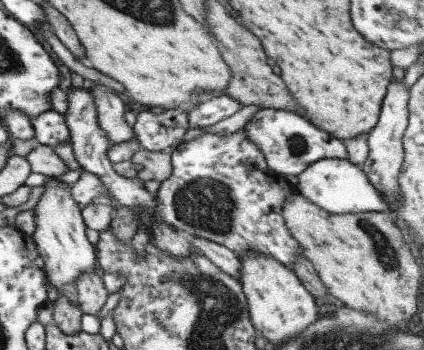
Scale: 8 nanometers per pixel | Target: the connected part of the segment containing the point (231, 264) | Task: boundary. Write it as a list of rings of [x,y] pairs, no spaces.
[[[196,235],[189,237],[195,248],[208,258],[208,260],[211,260],[218,268],[226,272],[226,274],[233,276],[235,279],[241,279],[239,278],[241,259],[238,258],[233,250]]]

